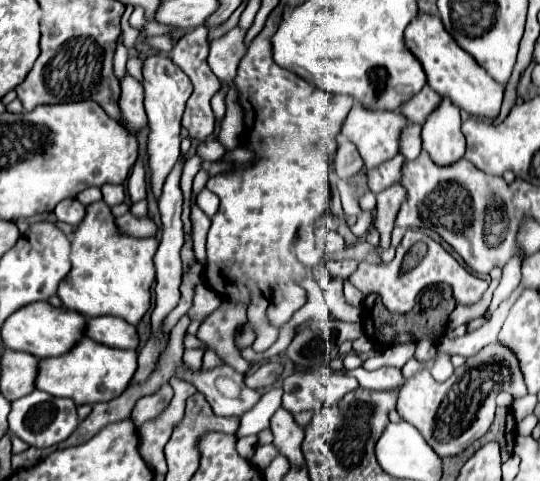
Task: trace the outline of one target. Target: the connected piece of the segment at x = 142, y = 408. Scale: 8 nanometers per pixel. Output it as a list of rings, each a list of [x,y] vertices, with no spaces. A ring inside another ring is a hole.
[[[167,384],[157,394],[139,398],[131,416],[129,416],[131,422],[135,424],[135,428],[139,428],[139,424],[159,416],[159,412],[163,412],[163,408],[167,408],[167,402],[171,402],[171,396],[173,396],[173,388]]]

